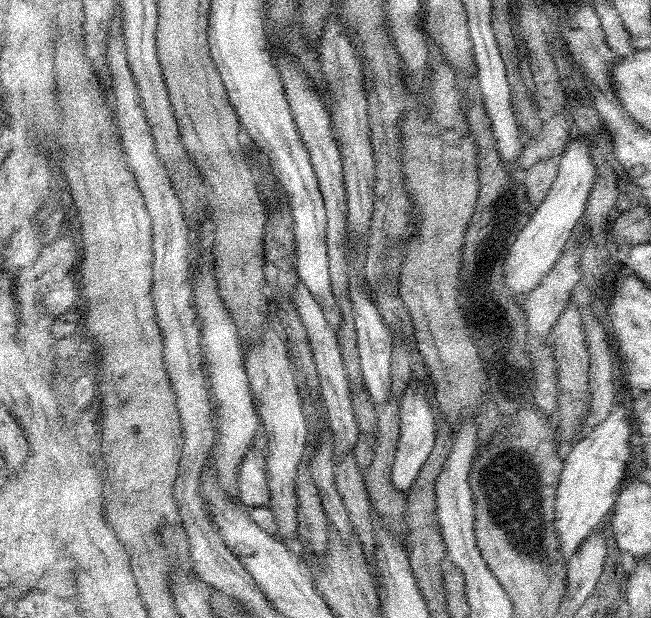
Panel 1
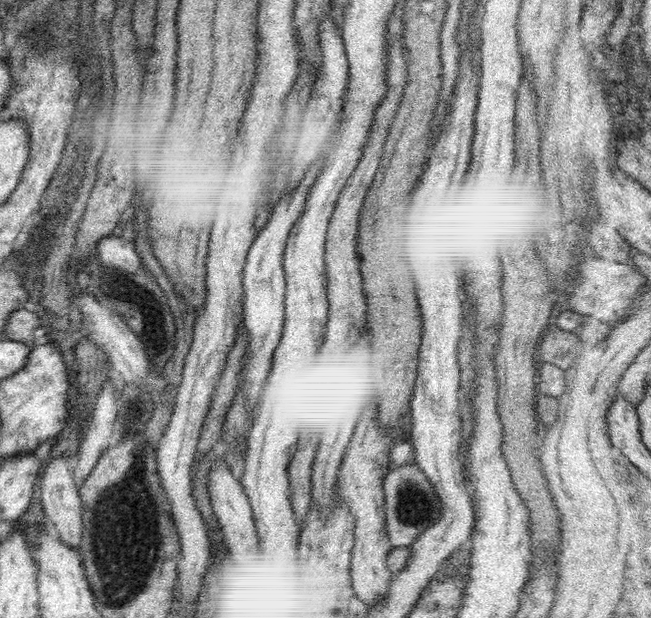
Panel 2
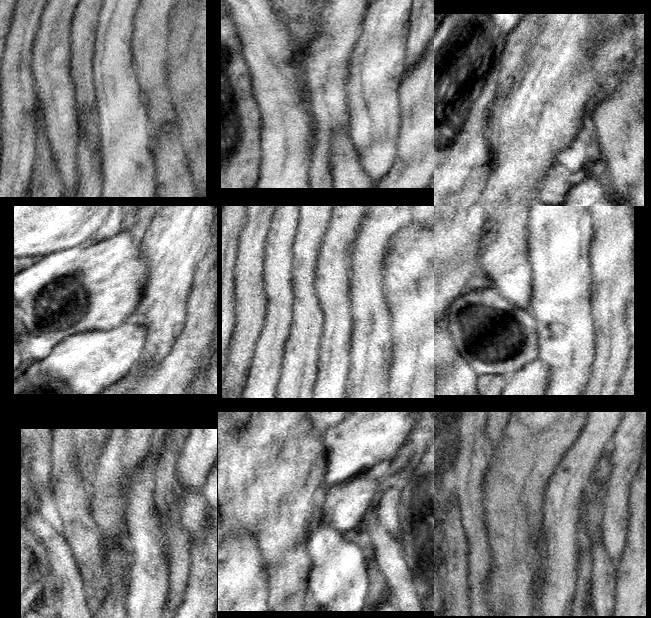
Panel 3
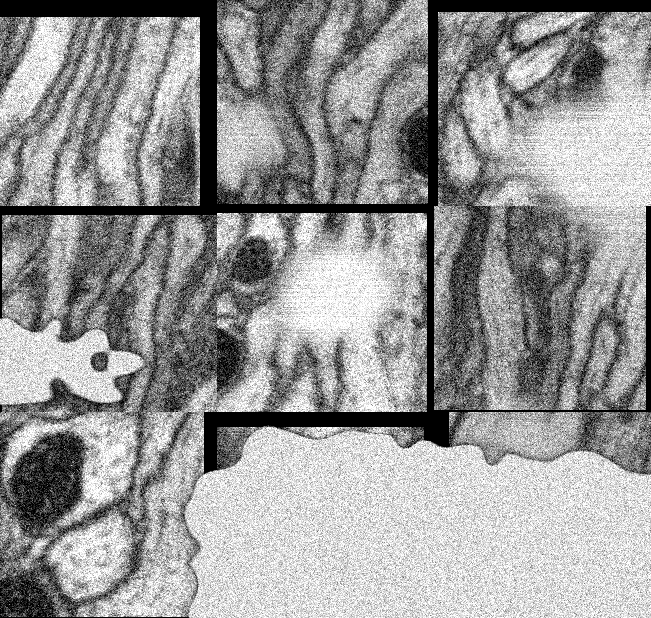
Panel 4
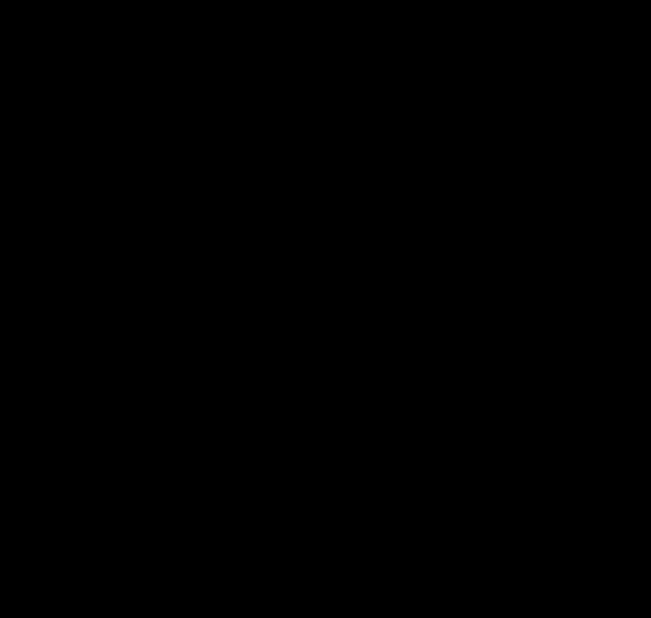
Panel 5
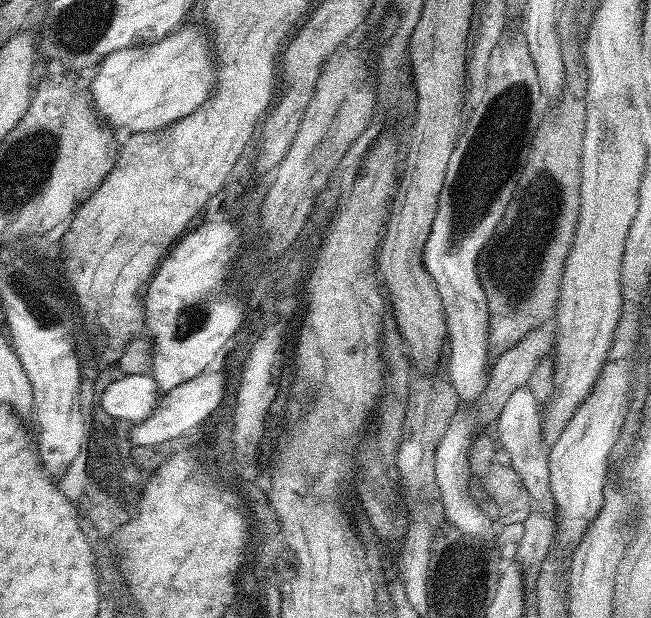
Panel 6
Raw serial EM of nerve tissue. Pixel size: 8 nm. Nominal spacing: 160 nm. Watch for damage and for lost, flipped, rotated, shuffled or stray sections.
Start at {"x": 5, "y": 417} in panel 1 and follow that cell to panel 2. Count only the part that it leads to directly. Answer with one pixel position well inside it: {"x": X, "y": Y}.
{"x": 625, "y": 429}

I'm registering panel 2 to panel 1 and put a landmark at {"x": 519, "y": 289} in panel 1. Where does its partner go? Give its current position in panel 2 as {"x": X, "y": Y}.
{"x": 116, "y": 353}

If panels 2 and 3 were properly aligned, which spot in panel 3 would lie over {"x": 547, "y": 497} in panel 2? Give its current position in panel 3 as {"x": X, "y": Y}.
{"x": 613, "y": 337}

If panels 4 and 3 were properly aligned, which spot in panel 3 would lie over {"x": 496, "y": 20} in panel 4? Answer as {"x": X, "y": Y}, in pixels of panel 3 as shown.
{"x": 322, "y": 449}

